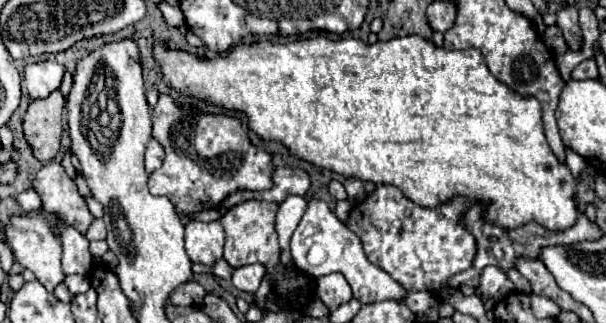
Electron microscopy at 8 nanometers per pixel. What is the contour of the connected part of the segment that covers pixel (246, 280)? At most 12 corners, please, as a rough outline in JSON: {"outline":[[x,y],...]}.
{"outline":[[263,264],[235,268],[231,282],[255,294],[263,276]]}

